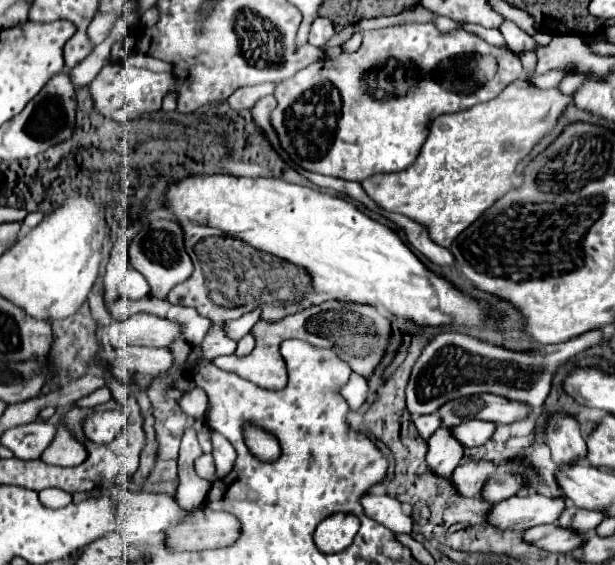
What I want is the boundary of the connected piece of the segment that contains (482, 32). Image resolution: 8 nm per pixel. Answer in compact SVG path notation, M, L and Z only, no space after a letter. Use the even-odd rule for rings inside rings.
M464 24L462 28L466 28L468 32L474 32L478 36L482 36L482 40L486 40L488 44L494 44L494 46L506 46L502 34L498 30L486 30L482 26L472 26L472 24Z

